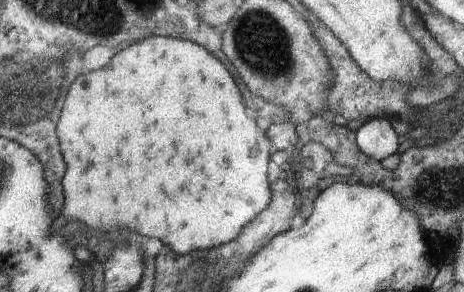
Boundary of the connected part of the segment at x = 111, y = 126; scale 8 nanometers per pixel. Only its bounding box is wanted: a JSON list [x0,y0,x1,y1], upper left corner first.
[58,35,274,256]

